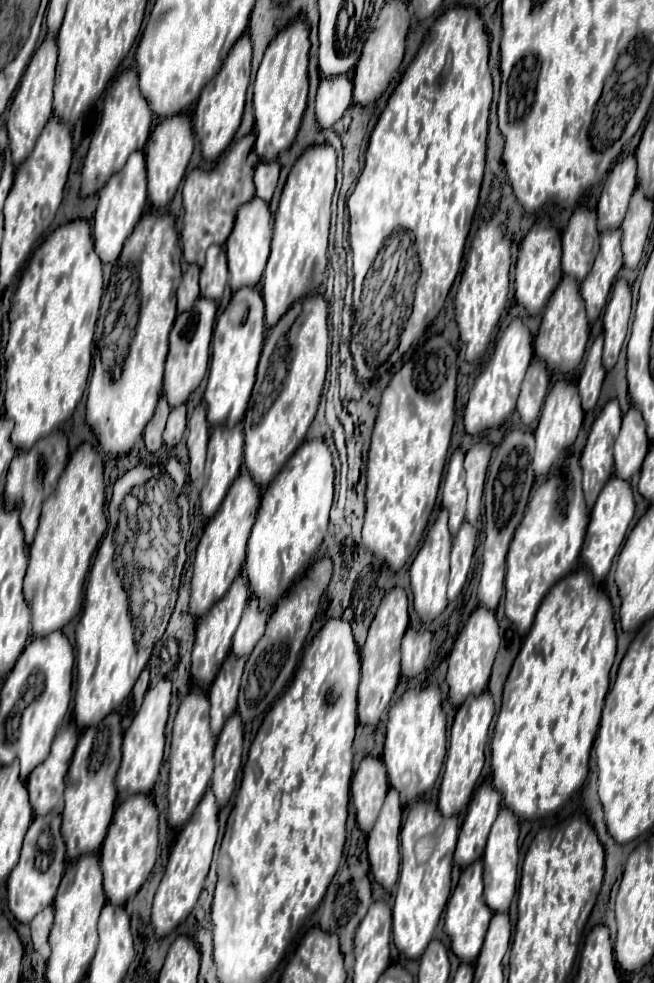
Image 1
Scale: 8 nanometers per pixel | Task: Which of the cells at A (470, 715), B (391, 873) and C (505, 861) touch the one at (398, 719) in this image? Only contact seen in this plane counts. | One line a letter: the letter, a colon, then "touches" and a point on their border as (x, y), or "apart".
A: touches (445, 756)
B: touches (398, 796)
C: apart

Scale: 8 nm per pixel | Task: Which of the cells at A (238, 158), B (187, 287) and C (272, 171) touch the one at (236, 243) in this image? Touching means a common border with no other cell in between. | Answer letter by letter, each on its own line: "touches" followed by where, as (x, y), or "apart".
A: touches (236, 216)
B: apart
C: touches (262, 199)

